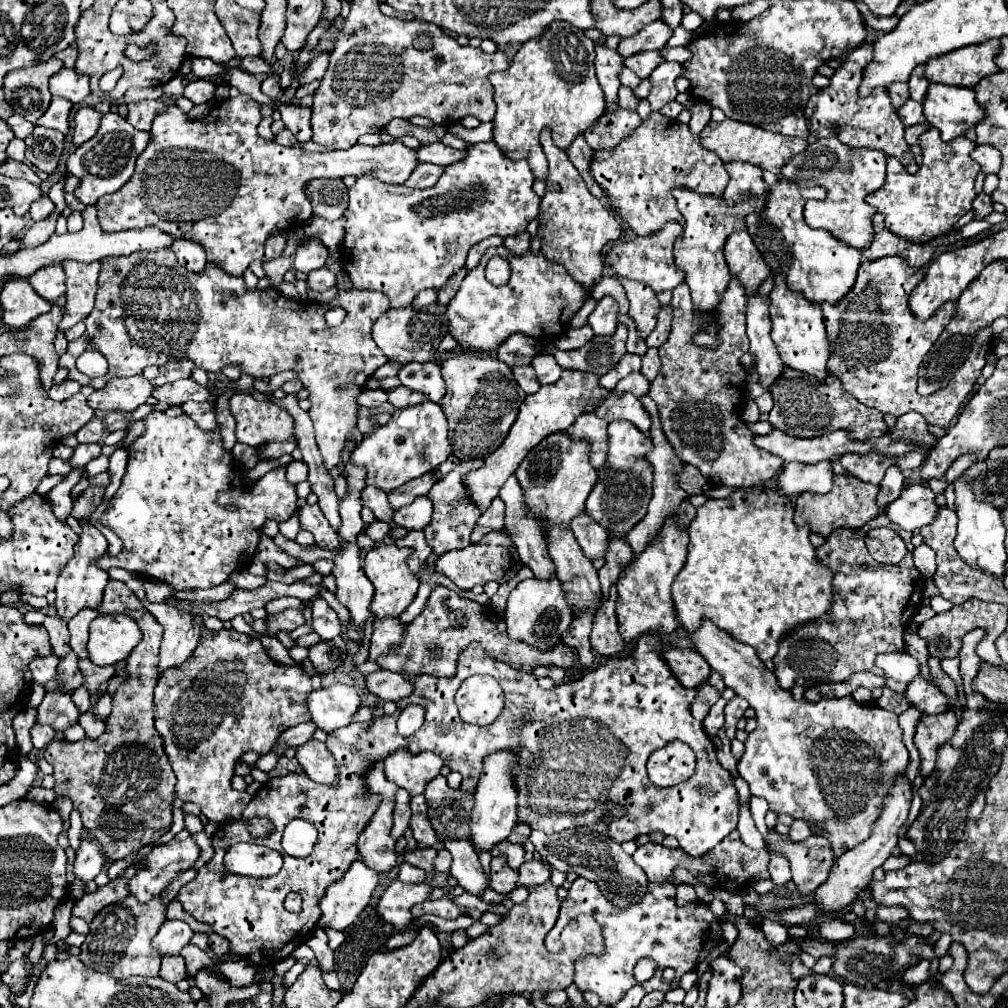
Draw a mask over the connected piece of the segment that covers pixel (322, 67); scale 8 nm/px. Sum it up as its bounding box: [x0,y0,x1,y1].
[299,54,329,86]

